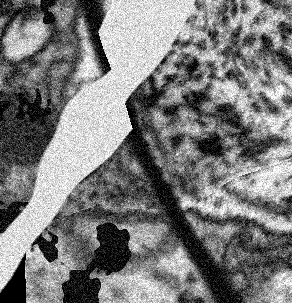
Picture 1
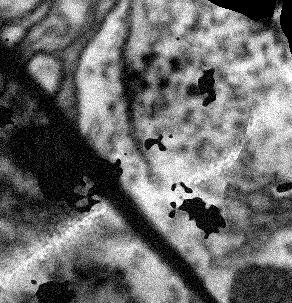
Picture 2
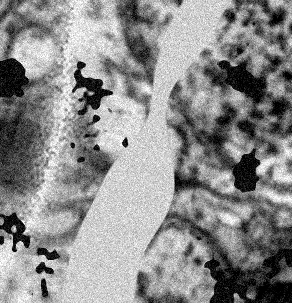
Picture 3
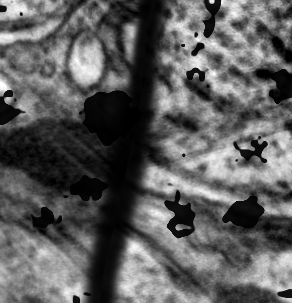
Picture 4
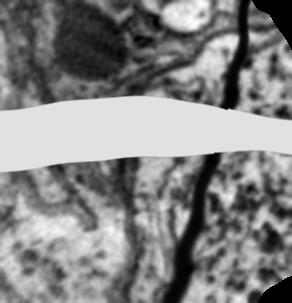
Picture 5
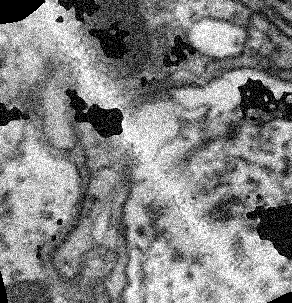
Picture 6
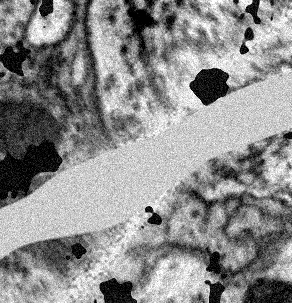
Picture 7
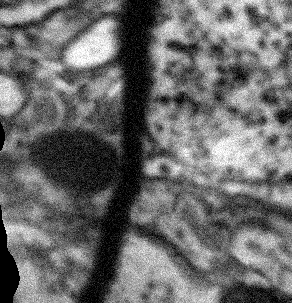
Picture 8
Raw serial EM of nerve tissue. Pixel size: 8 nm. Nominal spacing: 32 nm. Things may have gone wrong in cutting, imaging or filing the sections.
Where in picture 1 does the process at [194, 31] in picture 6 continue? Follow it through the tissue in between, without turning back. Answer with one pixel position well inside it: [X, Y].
[28, 31]

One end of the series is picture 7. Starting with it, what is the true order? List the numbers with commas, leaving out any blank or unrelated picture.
7, 2, 8, 5, 6, 3, 4, 1

